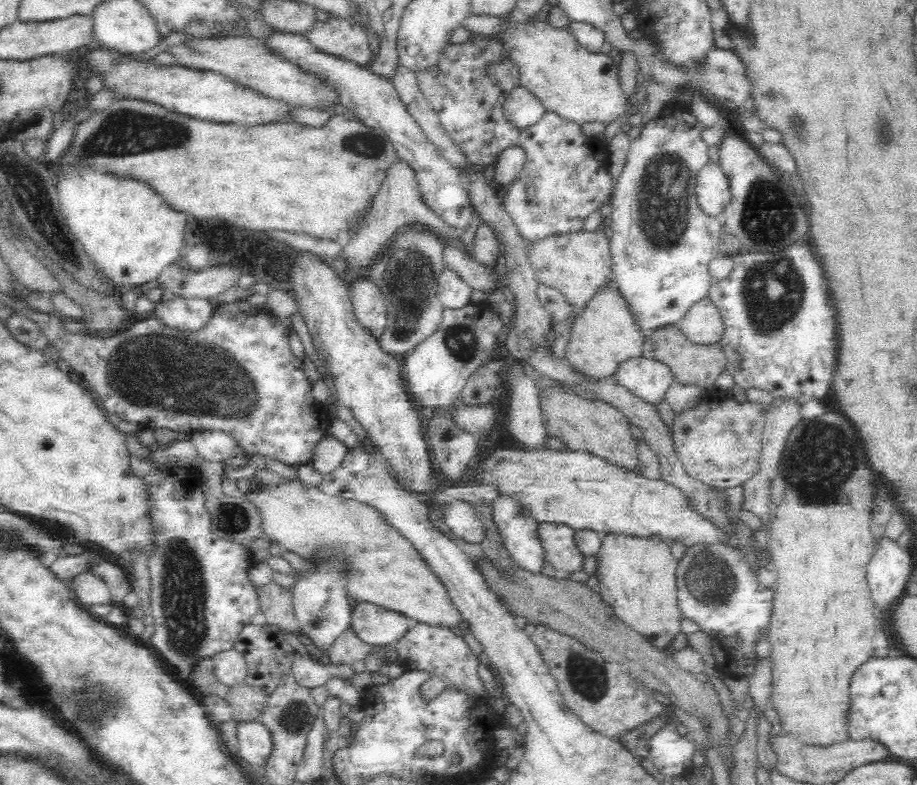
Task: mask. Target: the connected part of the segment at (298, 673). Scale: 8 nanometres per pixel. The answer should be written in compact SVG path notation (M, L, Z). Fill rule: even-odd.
M297 652L291 665L291 673L295 676L296 682L306 688L314 688L325 684L334 676L342 679L355 677L355 672L350 665L336 665L333 663L319 664L316 660L311 661L310 657L304 657Z

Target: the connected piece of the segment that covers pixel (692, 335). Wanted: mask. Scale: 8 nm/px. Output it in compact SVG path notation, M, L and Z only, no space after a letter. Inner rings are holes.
M708 296L696 300L675 325L694 344L717 343L723 330L718 307Z

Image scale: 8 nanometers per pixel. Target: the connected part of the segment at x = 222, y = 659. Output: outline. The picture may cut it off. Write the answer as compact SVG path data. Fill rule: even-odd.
M226 650L211 657L214 675L227 687L240 685L245 680L247 665L236 650Z

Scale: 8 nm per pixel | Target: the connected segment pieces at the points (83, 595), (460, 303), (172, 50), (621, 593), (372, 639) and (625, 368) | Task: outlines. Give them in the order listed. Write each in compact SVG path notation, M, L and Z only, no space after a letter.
M91 570L76 574L68 584L74 599L82 606L91 607L95 604L112 603L106 582Z
M446 268L440 273L436 292L446 309L456 310L470 303L471 290L456 273Z
M244 35L196 38L190 37L186 42L178 42L166 48L166 53L173 58L176 65L184 65L194 70L219 72L240 84L245 84L254 90L259 90L266 96L284 100L294 107L306 109L325 109L327 103L332 103L338 95L323 85L316 77L306 74L298 67L286 63L282 57L274 56L262 41Z
M619 534L603 536L600 550L595 554L597 558L597 571L595 575L600 579L597 591L606 603L614 607L616 615L624 620L626 625L635 629L659 651L664 651L672 646L676 634L682 631L682 610L677 600L677 563L673 559L669 545L662 541L648 540Z
M361 601L355 603L351 620L356 635L368 645L395 643L408 633L412 623L398 612Z
M643 354L622 360L613 375L634 395L652 404L663 400L666 390L674 382L667 364Z

